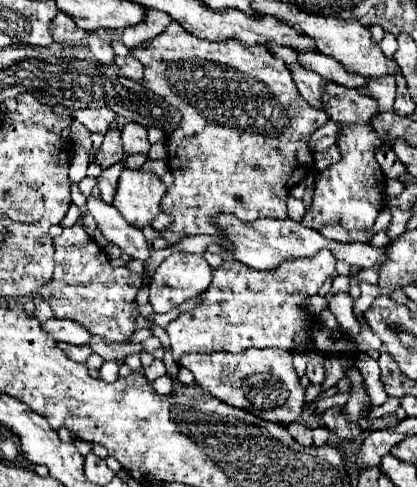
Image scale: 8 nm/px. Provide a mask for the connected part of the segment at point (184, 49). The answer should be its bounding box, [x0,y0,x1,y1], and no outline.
[130,22,328,244]

